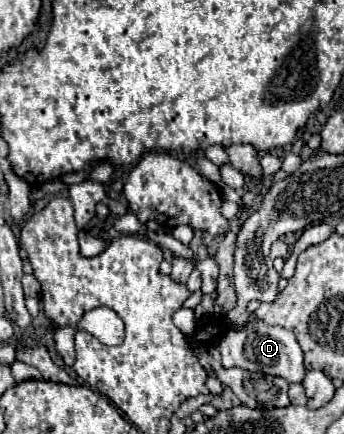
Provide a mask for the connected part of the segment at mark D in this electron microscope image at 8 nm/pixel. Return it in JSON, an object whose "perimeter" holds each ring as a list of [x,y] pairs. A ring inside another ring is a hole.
{"perimeter":[[[259,320],[249,324],[245,330],[225,330],[223,338],[217,342],[217,350],[221,352],[221,364],[223,368],[245,368],[251,372],[263,372],[271,376],[285,378],[293,384],[303,384],[305,378],[305,364],[303,364],[303,350],[295,340],[295,334],[291,330],[285,330],[281,326],[267,326]]]}

